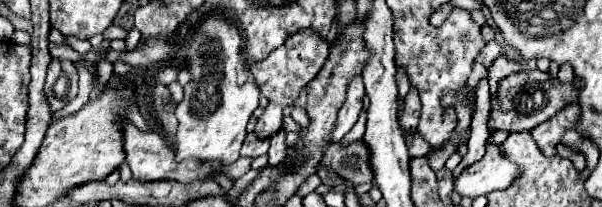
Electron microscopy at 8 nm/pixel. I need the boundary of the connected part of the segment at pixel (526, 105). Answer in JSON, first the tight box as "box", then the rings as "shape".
{"box":[489,69,579,131],"shape":[[[539,69],[535,71],[523,71],[509,75],[507,79],[501,81],[499,87],[499,99],[491,101],[491,119],[489,119],[489,129],[507,129],[507,131],[531,131],[543,121],[551,119],[557,111],[567,107],[569,103],[575,103],[575,97],[579,95],[579,87],[575,81],[563,85],[559,79],[551,77],[549,73],[543,73]]]}

